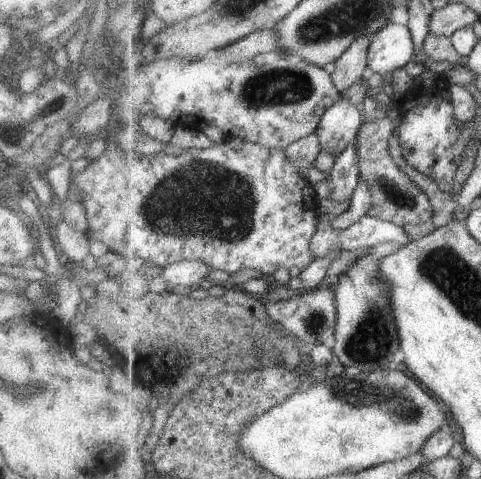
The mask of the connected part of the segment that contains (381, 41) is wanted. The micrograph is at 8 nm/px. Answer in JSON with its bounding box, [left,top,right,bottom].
[368,26,415,75]

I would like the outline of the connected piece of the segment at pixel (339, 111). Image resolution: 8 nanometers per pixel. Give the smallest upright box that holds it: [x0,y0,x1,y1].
[316,94,363,156]

